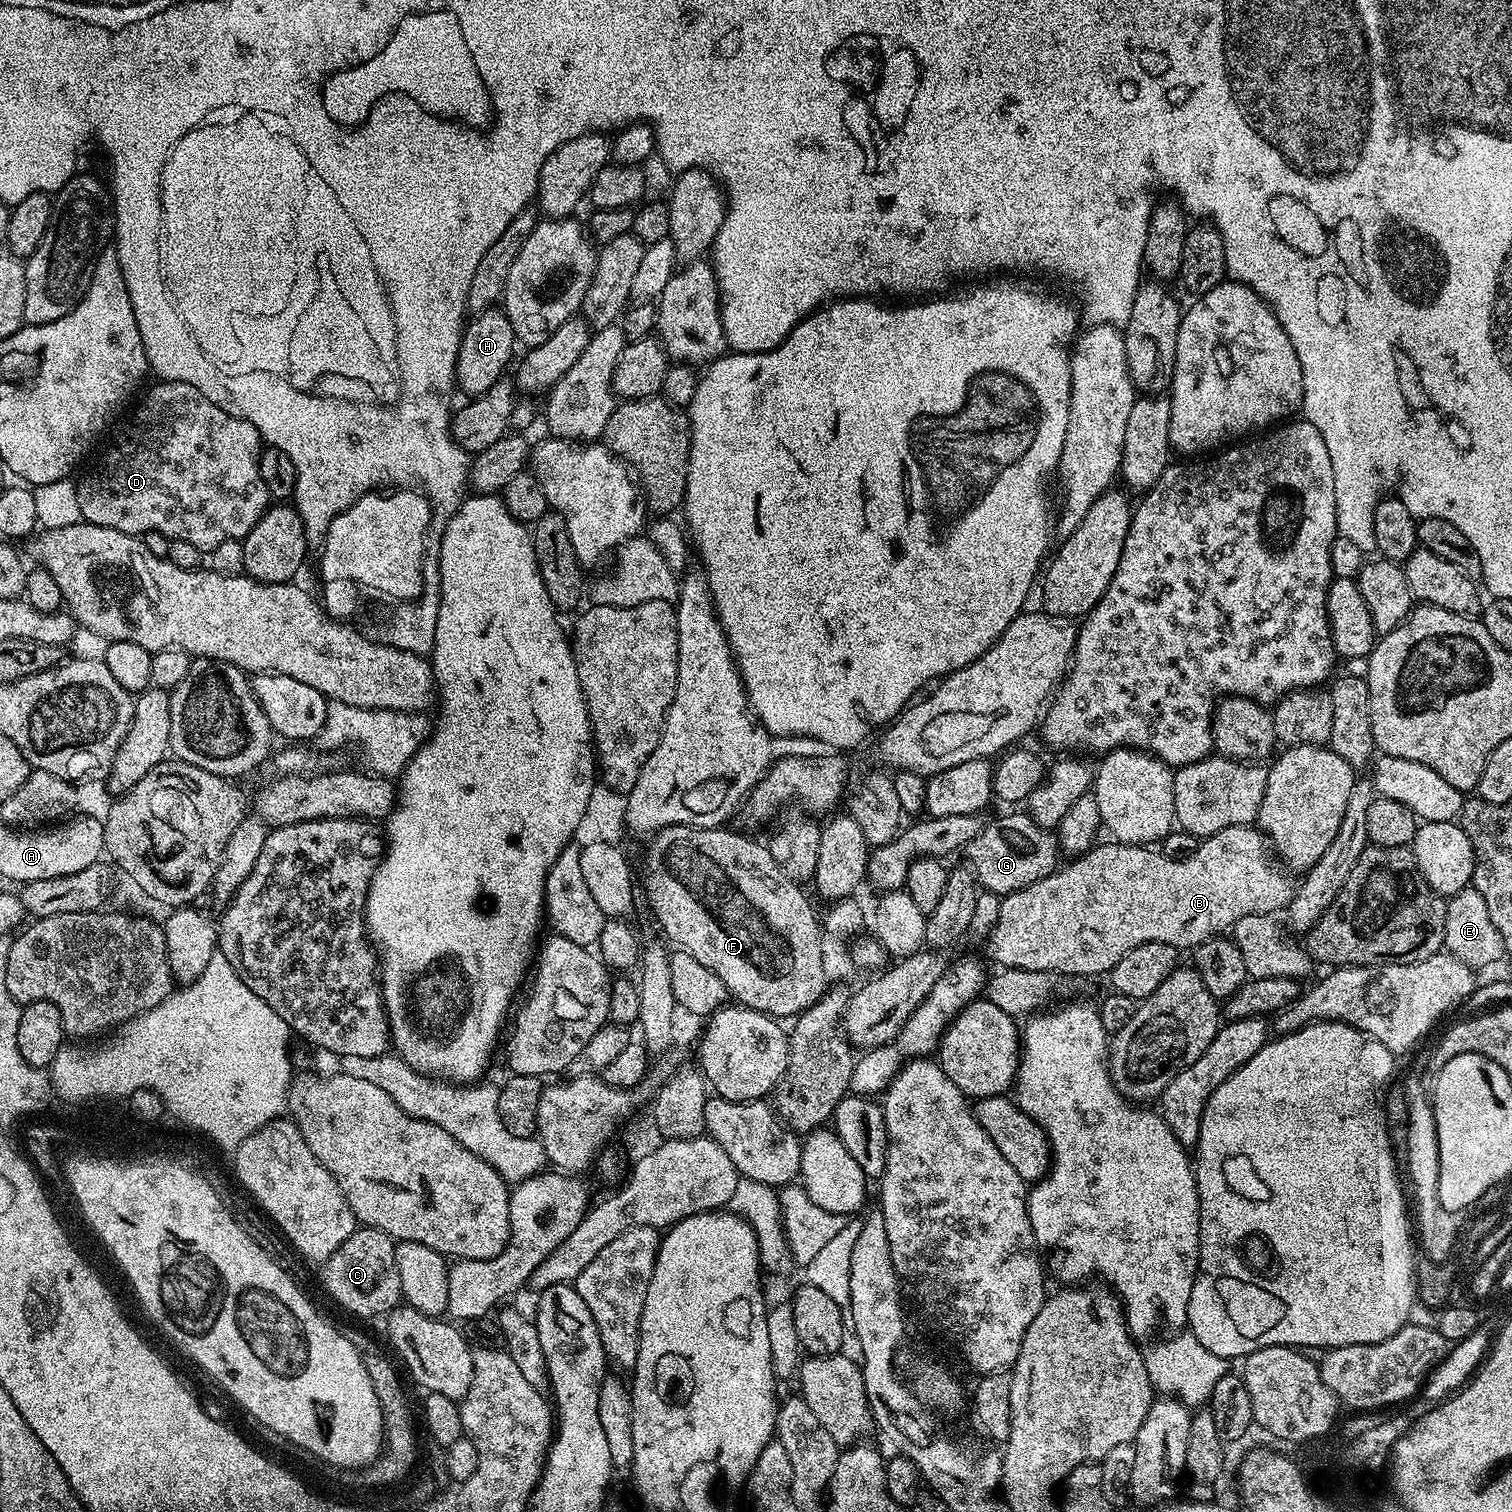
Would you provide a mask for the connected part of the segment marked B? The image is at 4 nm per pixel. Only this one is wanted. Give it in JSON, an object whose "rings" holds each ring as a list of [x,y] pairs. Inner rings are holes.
{"rings":[[[1232,824],[1226,830],[1222,830],[1213,836],[1203,837],[1201,846],[1197,852],[1192,852],[1189,856],[1184,856],[1181,860],[1171,860],[1168,856],[1163,856],[1160,852],[1152,852],[1151,847],[1141,846],[1139,844],[1122,844],[1119,842],[1108,842],[1112,844],[1097,843],[1083,856],[1075,857],[1068,865],[1057,867],[1056,871],[1050,873],[1046,878],[1034,882],[1017,892],[1009,892],[1007,896],[1000,901],[998,910],[998,922],[994,922],[992,931],[986,937],[988,943],[988,952],[997,960],[1001,969],[1017,968],[1018,970],[1053,972],[1061,978],[1067,976],[1100,976],[1111,973],[1113,966],[1122,962],[1122,957],[1134,946],[1142,946],[1146,942],[1166,942],[1178,950],[1195,949],[1197,944],[1203,940],[1211,940],[1212,937],[1227,933],[1233,924],[1238,922],[1238,918],[1246,918],[1250,914],[1276,914],[1276,911],[1287,909],[1292,900],[1294,891],[1294,880],[1291,875],[1283,876],[1280,873],[1281,865],[1274,859],[1270,851],[1269,841],[1266,839],[1259,827],[1249,826],[1247,824]]]}

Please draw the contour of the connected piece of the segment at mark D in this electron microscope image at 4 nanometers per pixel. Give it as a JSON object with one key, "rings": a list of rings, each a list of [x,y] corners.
{"rings":[[[160,380],[137,402],[136,409],[132,412],[132,420],[126,421],[121,426],[116,441],[101,454],[100,461],[84,477],[75,481],[79,509],[83,519],[94,526],[106,526],[110,530],[122,530],[122,534],[130,534],[135,537],[139,537],[145,532],[157,532],[169,542],[174,540],[191,542],[194,546],[198,546],[200,552],[207,554],[214,550],[214,546],[222,546],[222,542],[227,540],[243,541],[244,536],[250,534],[250,530],[254,530],[254,526],[268,511],[270,497],[266,482],[260,473],[261,453],[260,435],[258,430],[254,430],[254,426],[250,422],[226,414],[226,410],[214,406],[214,402],[210,402],[210,398],[206,398],[206,394],[202,394],[202,390],[194,390],[194,386],[186,386],[186,382]]]}

